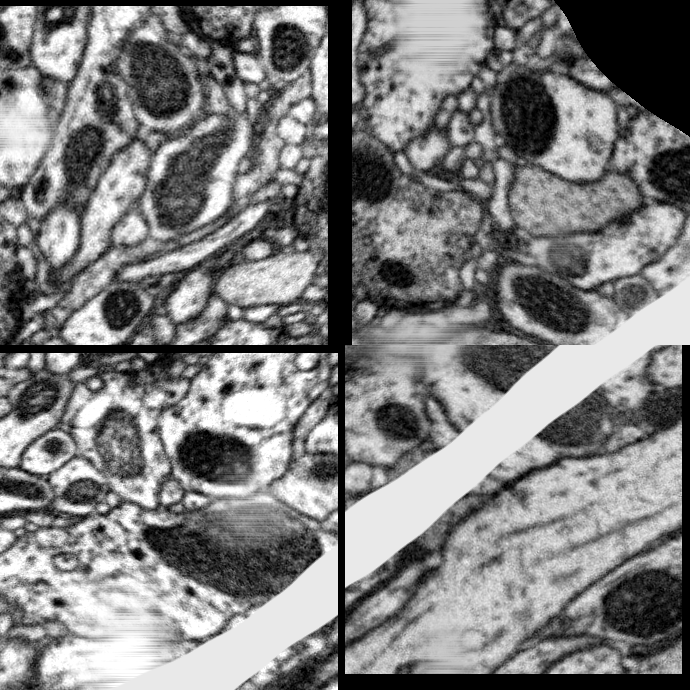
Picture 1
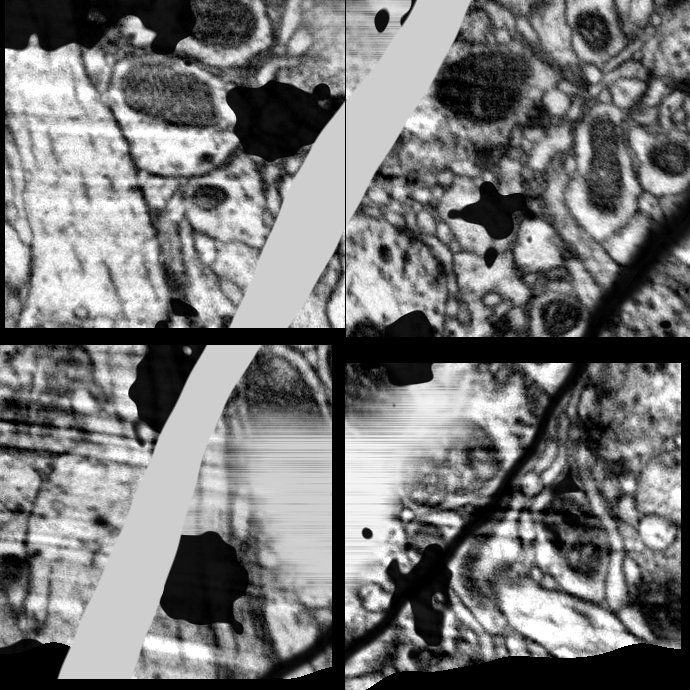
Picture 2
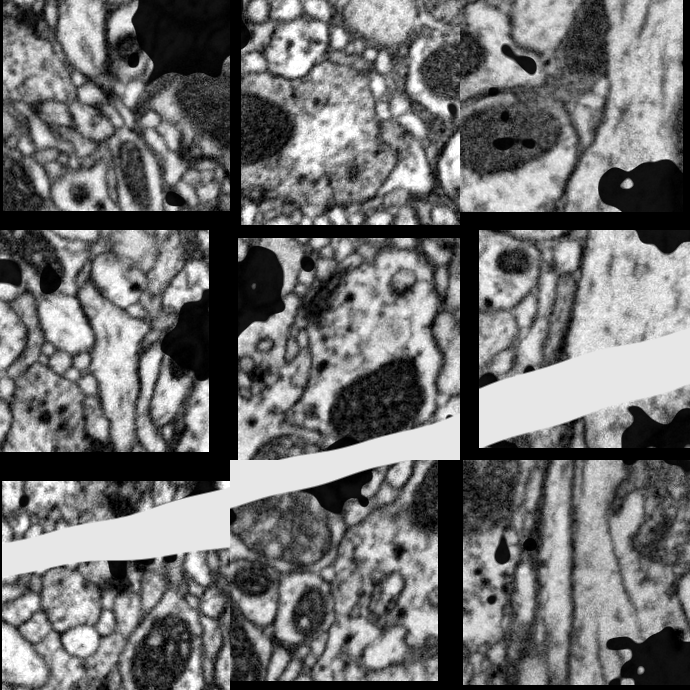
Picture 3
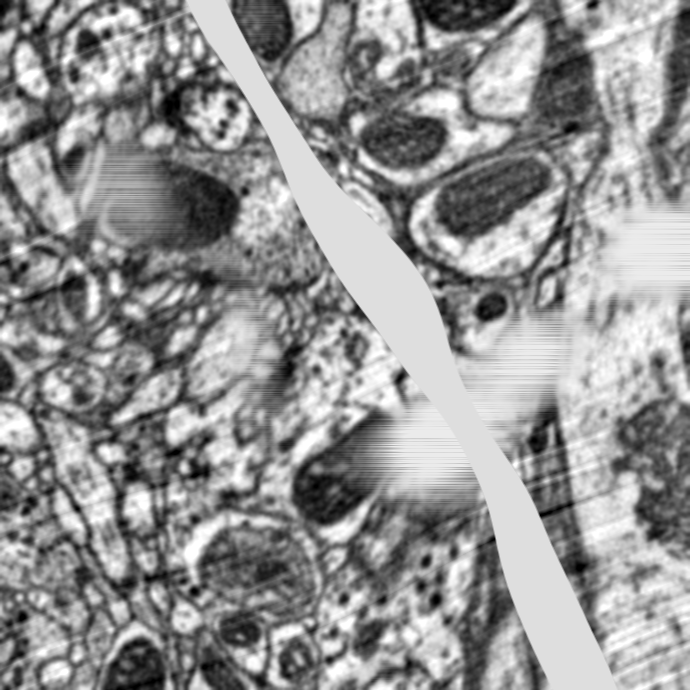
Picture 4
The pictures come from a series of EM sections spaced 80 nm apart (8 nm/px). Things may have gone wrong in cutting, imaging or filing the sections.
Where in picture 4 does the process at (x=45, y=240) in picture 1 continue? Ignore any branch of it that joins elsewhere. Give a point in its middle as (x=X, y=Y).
(x=12, y=428)

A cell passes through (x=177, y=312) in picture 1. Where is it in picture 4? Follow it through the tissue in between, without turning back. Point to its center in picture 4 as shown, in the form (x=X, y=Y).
(x=160, y=390)

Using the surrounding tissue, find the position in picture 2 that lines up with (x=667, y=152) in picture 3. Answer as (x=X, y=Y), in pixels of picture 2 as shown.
(x=25, y=114)

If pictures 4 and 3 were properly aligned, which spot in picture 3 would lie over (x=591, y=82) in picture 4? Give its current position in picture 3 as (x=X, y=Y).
(x=604, y=45)

